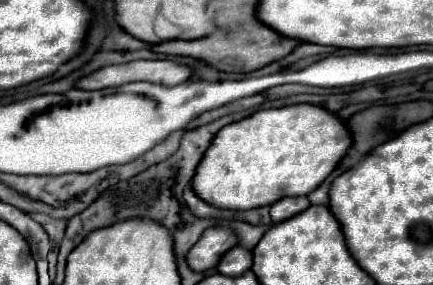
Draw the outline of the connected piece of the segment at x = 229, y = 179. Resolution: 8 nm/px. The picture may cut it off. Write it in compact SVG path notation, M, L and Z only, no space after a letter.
M287 105L257 111L217 133L199 163L193 189L213 207L245 211L287 195L309 195L341 163L353 137L341 117L321 105Z

